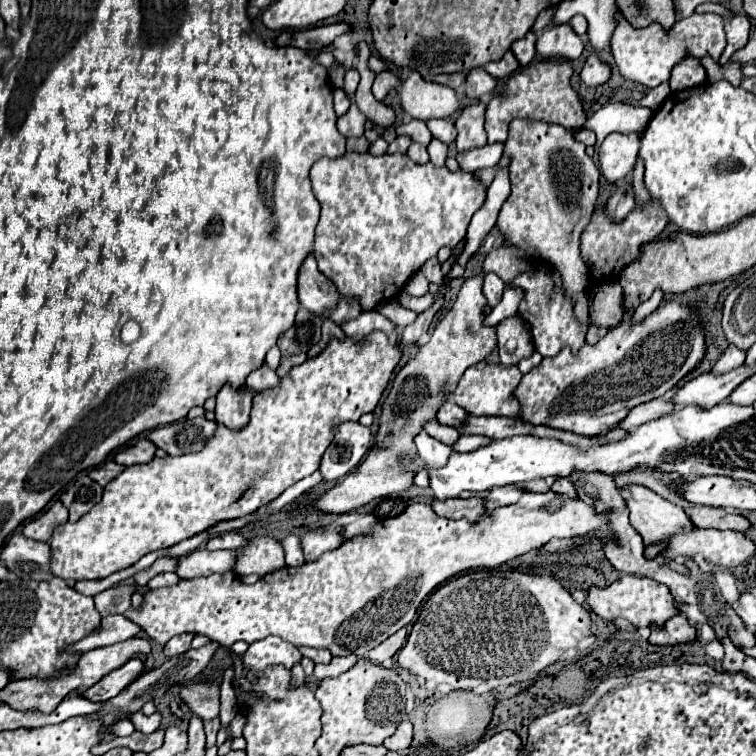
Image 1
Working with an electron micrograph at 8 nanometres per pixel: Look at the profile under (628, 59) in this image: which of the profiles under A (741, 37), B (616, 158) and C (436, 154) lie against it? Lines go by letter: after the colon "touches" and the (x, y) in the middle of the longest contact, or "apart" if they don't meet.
A: touches (725, 42)
B: apart
C: apart

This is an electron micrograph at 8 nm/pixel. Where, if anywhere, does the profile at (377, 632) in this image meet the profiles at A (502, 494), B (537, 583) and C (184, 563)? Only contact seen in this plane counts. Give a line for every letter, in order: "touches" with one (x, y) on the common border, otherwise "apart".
A: touches (506, 505)
B: touches (450, 579)
C: touches (207, 575)

